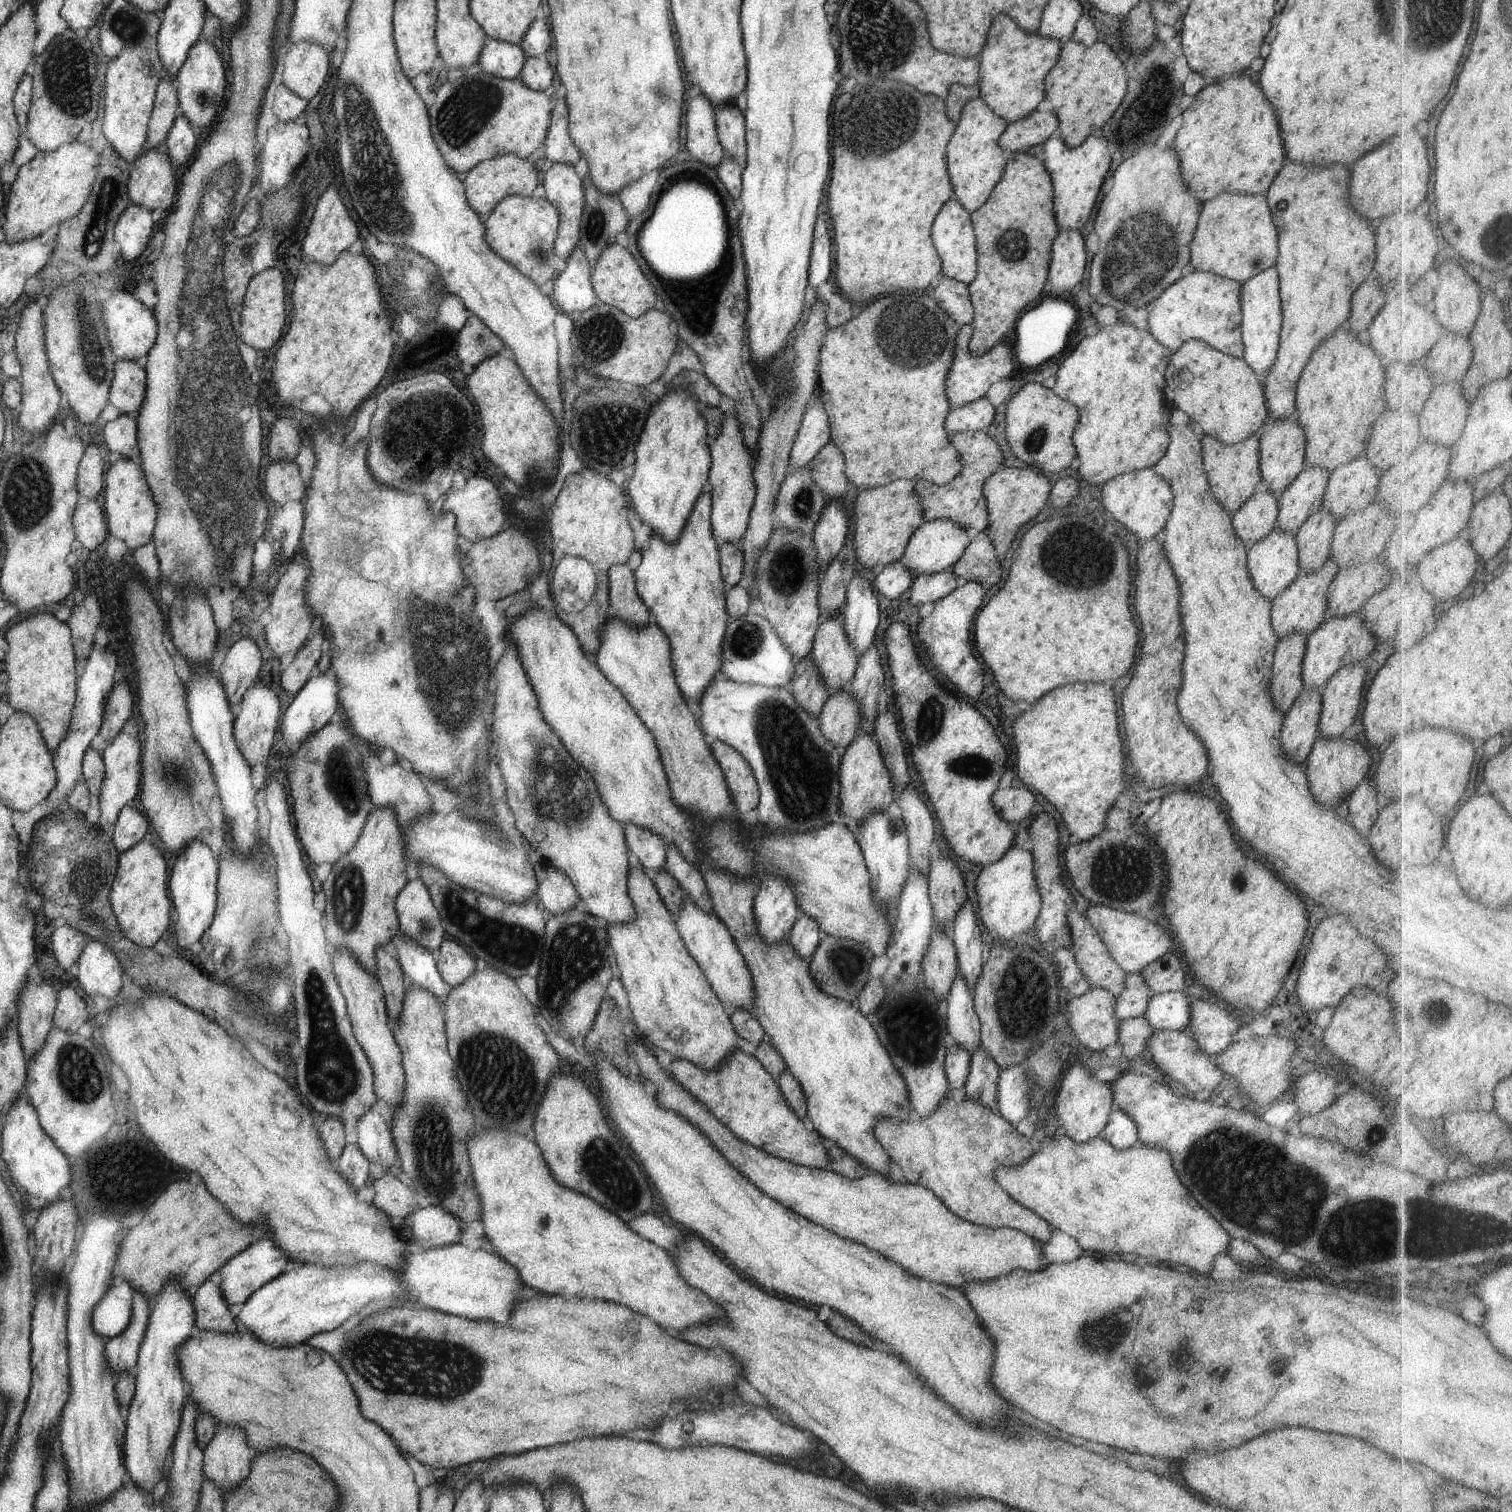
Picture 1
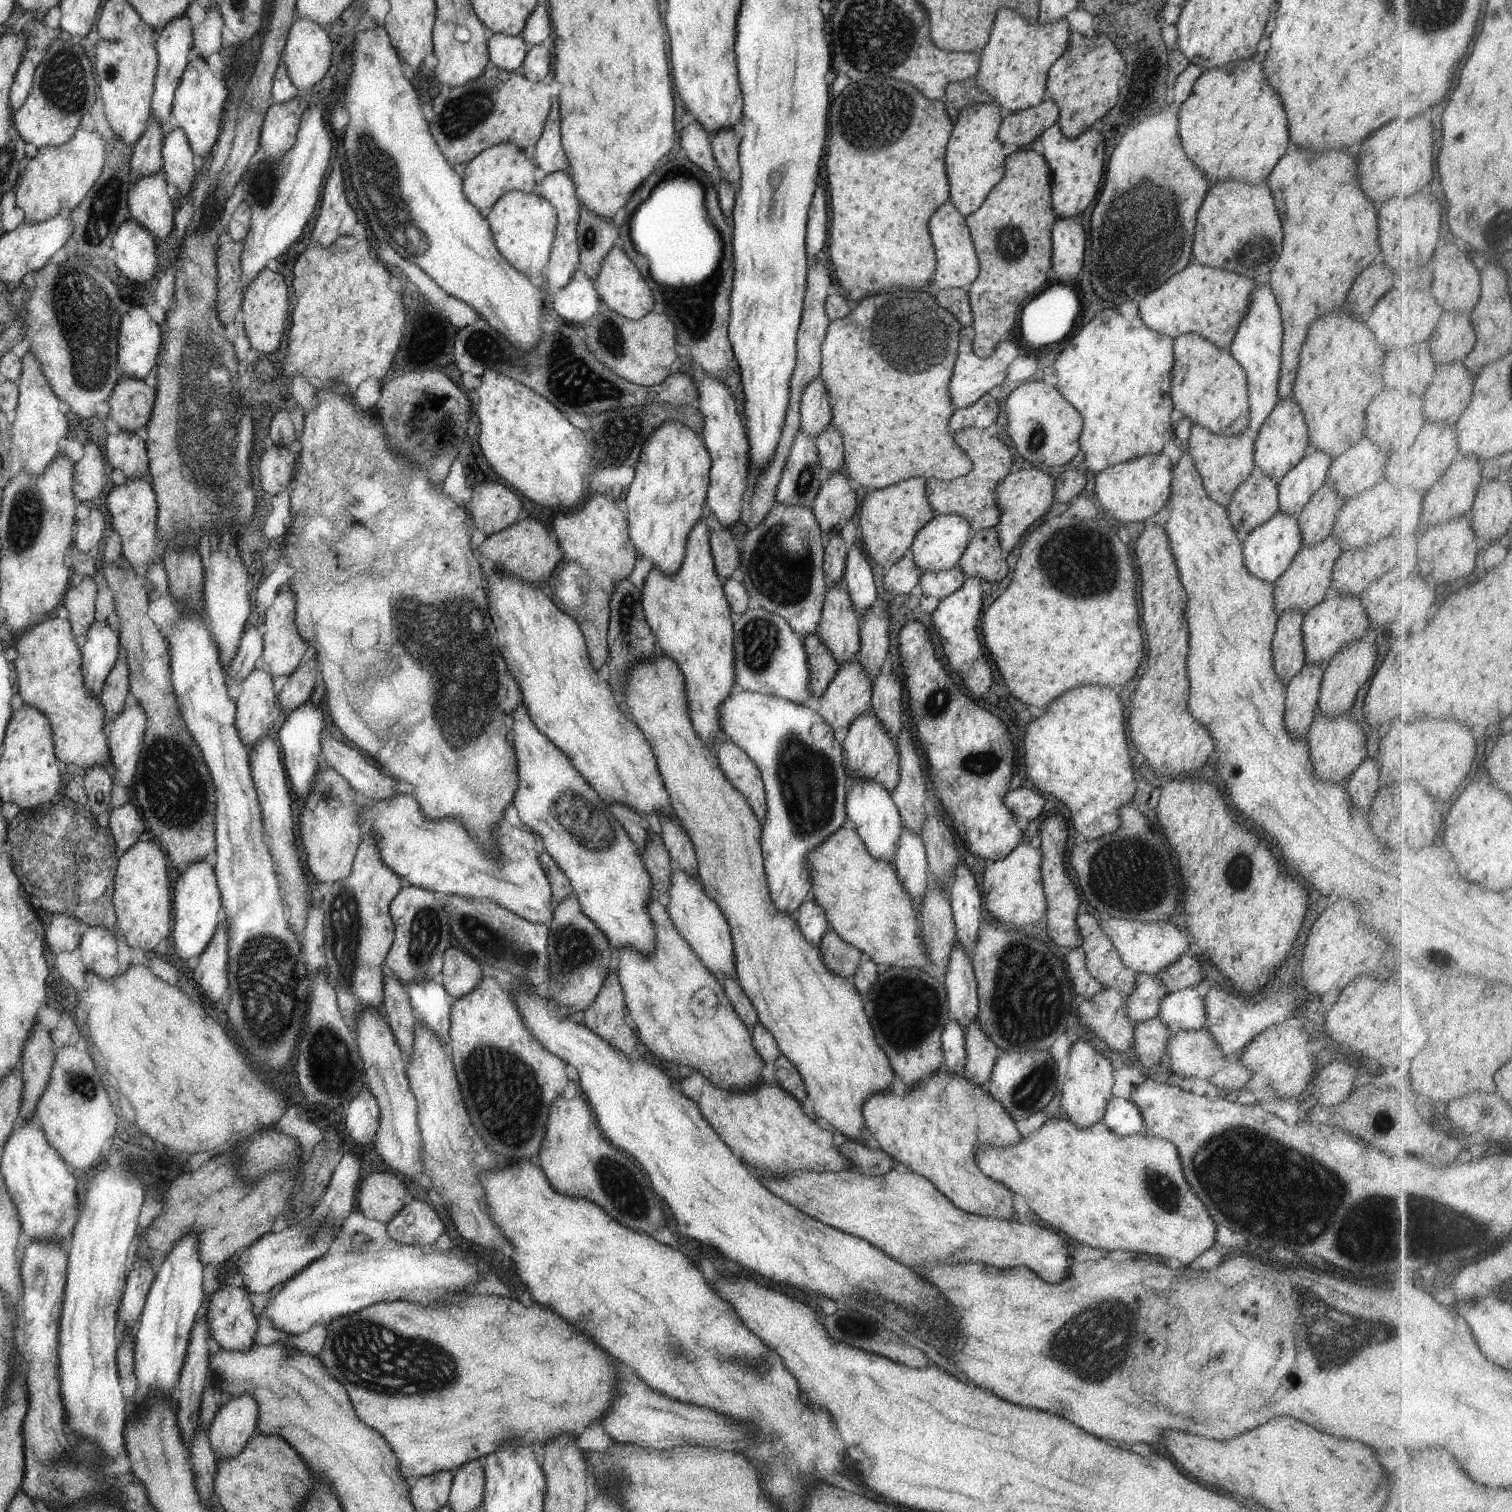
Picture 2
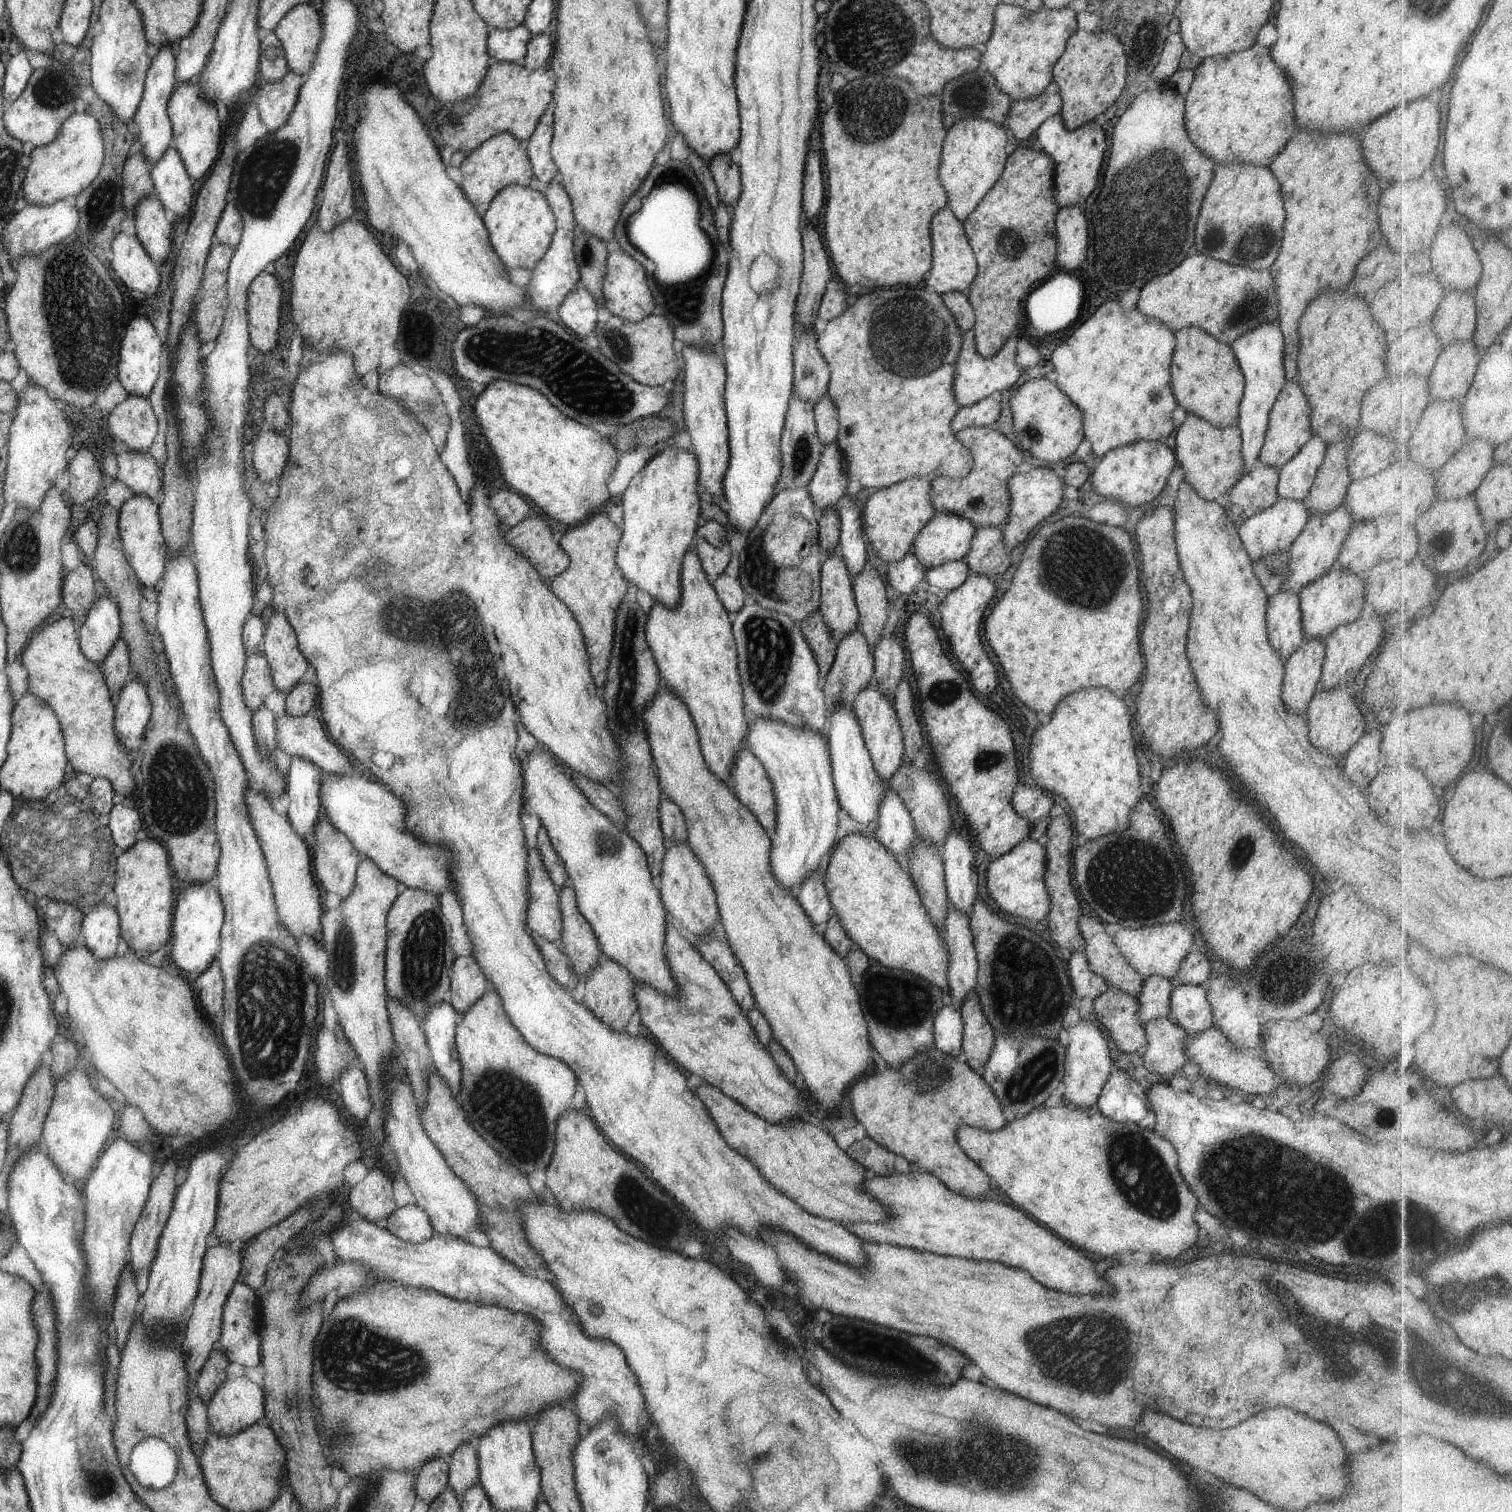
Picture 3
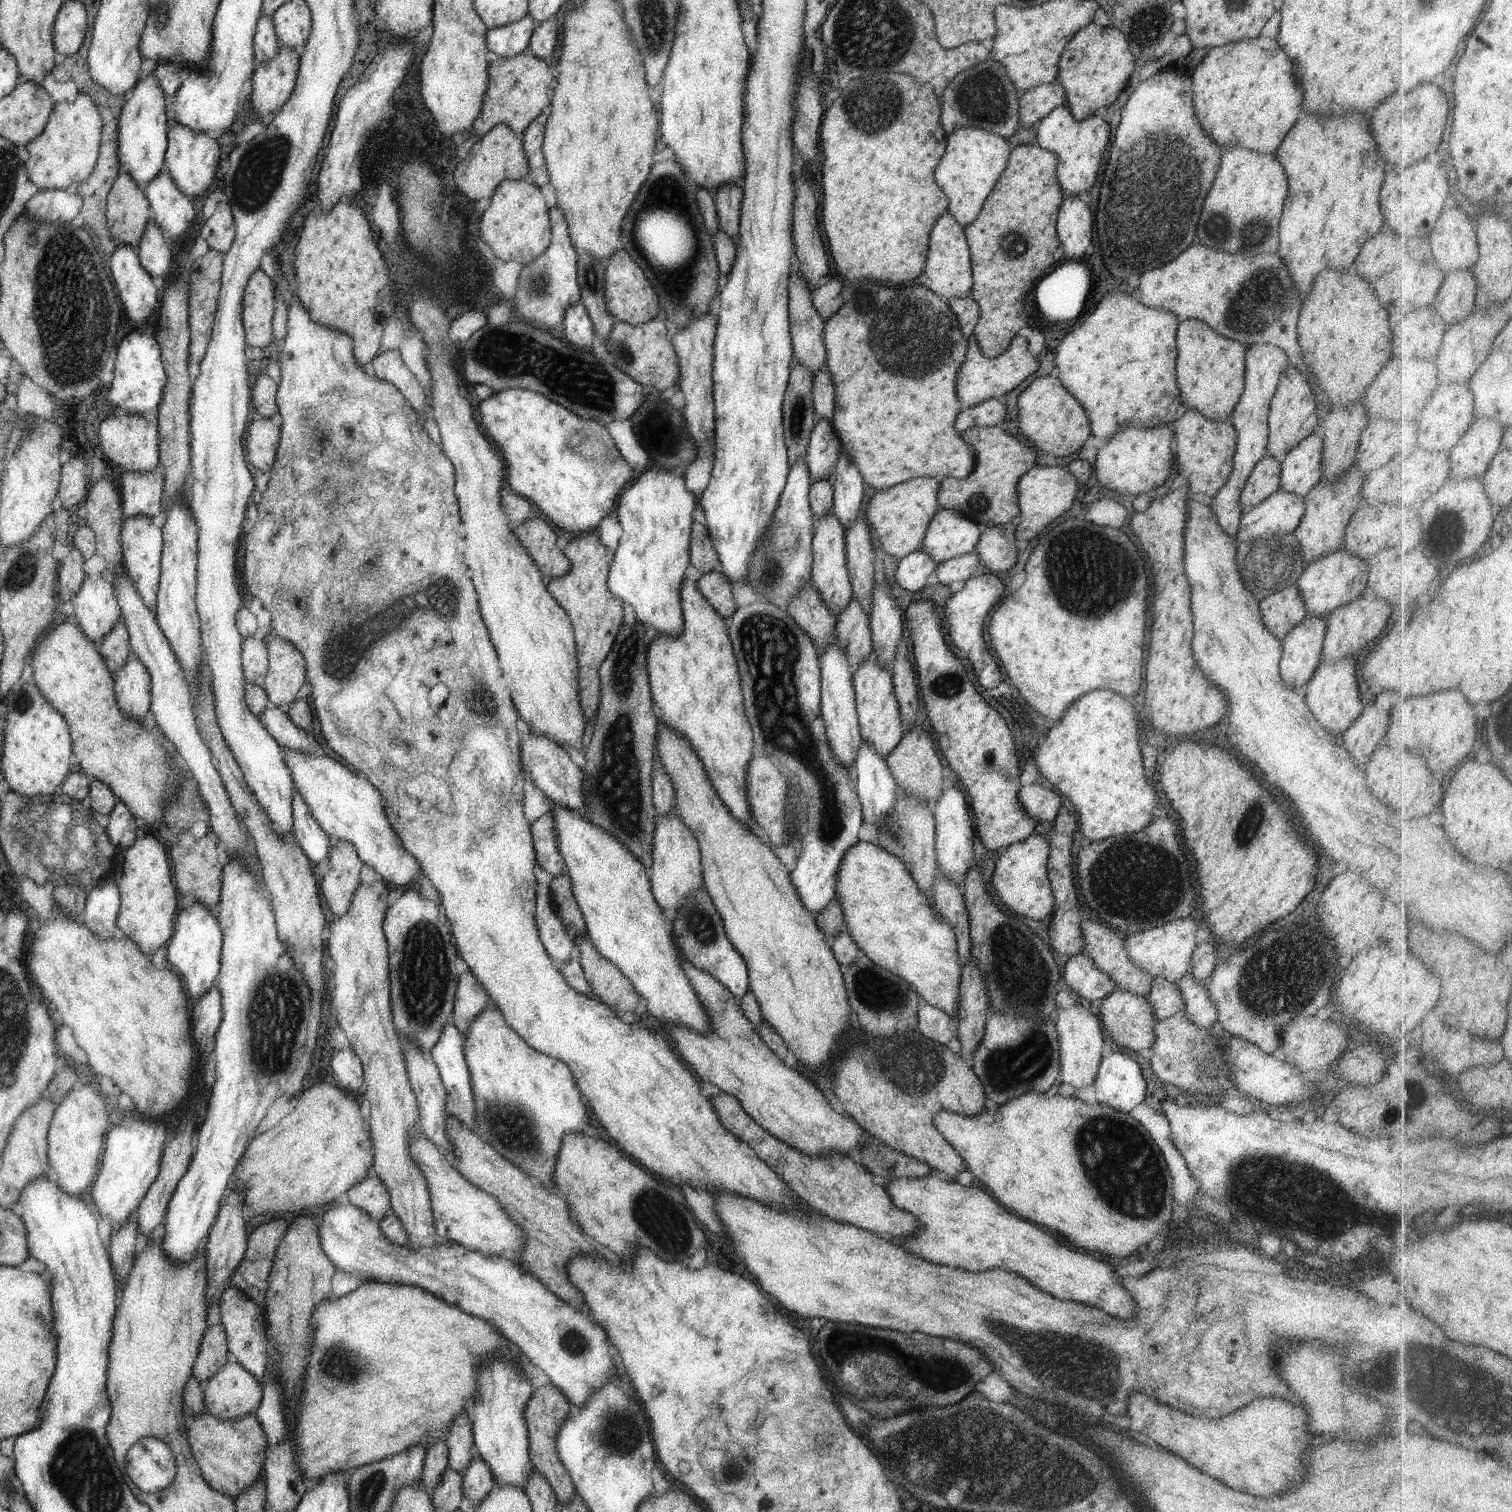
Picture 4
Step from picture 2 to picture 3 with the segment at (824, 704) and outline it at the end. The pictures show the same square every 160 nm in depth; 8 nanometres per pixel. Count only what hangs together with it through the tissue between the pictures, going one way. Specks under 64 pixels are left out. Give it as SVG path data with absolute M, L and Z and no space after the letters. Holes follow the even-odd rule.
M856 628L839 641L835 650L835 661L824 678L823 691L829 706L846 705L852 708L856 696L871 683L873 676L873 650L867 643L866 637Z

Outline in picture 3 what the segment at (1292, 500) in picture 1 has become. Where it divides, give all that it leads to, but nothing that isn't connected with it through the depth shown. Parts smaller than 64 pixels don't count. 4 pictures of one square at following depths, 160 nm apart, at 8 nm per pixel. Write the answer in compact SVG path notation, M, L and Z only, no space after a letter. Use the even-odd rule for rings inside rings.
M1318 435L1308 440L1300 452L1278 470L1279 498L1302 502L1314 484L1326 453L1327 444Z

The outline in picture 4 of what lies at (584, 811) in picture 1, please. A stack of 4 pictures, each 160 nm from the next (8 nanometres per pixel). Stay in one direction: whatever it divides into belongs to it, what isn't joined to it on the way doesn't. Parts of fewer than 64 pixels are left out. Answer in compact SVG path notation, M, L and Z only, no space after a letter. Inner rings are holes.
M547 800L553 814L557 845L565 859L566 874L573 883L573 893L585 917L586 935L596 950L613 962L634 985L635 992L648 1001L647 1010L661 1022L679 1024L707 1033L710 1021L696 991L682 970L680 950L673 934L673 924L663 915L654 898L649 872L637 856L608 830L588 821L587 818L563 804Z

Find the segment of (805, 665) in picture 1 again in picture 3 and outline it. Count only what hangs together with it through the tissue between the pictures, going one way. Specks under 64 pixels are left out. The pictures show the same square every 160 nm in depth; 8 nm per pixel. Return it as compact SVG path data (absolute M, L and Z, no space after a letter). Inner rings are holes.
M819 611L805 618L798 625L800 632L814 653L819 666L819 673L824 679L832 668L835 661L835 650L842 638L826 626Z

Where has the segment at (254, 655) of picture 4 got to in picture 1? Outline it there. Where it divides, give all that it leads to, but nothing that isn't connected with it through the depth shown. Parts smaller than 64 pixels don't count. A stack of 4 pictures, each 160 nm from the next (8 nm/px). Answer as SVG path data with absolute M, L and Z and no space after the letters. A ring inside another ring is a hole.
M256 683L243 695L236 715L238 719L234 724L234 733L236 734L237 746L241 750L242 757L249 762L250 767L254 767L254 764L258 764L258 762L266 766L270 750L272 750L272 744L274 744L278 718L280 718L278 696L270 688Z

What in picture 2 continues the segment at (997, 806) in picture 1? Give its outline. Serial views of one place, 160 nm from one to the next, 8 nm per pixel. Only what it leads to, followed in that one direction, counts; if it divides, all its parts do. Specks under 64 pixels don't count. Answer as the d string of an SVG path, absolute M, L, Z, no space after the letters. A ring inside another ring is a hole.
M1022 787L1017 790L1010 790L1004 796L1004 805L1012 814L1015 814L1016 819L1026 818L1029 822L1042 814L1045 802L1045 798L1040 796L1039 792Z

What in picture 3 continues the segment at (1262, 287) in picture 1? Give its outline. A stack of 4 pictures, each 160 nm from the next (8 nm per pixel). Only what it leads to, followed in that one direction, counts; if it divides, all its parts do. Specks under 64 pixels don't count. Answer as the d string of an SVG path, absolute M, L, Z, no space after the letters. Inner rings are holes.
M1266 321L1245 332L1229 345L1245 378L1237 426L1241 434L1241 453L1244 457L1246 474L1258 462L1259 452L1268 430L1269 412L1287 382L1283 363L1285 340L1279 323Z

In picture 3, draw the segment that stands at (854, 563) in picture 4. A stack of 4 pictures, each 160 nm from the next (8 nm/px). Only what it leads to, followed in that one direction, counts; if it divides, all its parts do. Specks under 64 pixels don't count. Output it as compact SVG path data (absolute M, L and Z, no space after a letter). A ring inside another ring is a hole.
M868 560L864 570L853 576L853 591L859 612L857 628L866 637L870 648L874 650L886 628L889 601L884 582Z

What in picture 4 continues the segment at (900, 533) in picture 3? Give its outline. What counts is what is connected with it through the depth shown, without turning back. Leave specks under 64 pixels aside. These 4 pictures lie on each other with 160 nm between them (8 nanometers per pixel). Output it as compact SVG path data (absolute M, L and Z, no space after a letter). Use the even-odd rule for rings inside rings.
M916 477L891 486L887 490L877 491L868 506L865 517L869 526L876 532L878 544L882 550L898 560L914 551L920 551L926 529L939 511L937 494L943 477Z

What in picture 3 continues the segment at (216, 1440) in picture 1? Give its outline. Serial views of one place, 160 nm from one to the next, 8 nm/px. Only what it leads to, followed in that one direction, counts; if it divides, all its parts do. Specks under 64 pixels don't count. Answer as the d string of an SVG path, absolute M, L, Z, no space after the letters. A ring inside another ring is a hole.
M244 1376L236 1380L226 1378L207 1404L209 1428L221 1437L237 1435L263 1416L264 1392Z

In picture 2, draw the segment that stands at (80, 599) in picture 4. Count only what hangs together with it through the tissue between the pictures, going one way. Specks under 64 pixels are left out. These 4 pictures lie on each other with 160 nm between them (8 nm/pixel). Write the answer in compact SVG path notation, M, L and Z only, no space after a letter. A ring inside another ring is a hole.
M95 622L88 628L86 642L82 648L86 690L94 696L101 696L106 678L114 669L118 658L118 634L108 622Z

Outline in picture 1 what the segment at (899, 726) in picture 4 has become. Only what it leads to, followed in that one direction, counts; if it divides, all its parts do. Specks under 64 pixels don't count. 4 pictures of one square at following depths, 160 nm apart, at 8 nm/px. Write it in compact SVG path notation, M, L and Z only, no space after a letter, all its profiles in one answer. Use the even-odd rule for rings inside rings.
M858 732L857 738L845 750L839 771L839 784L838 811L852 818L857 825L862 825L871 813L887 812L890 804L895 802L896 790L872 734Z

